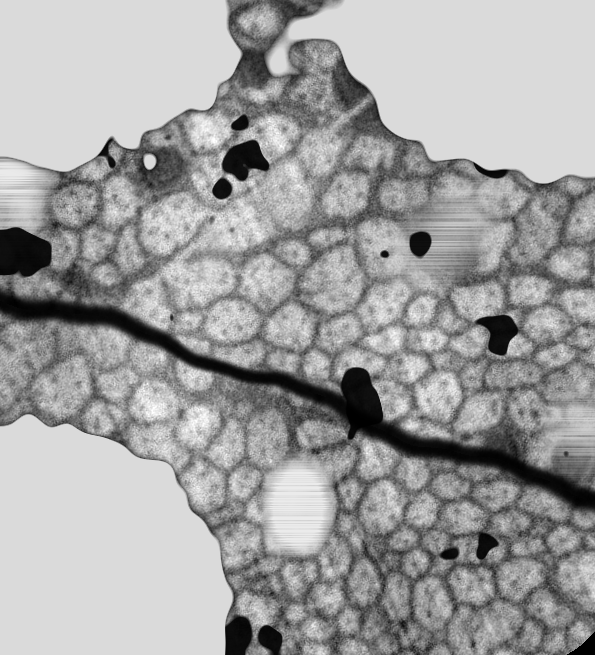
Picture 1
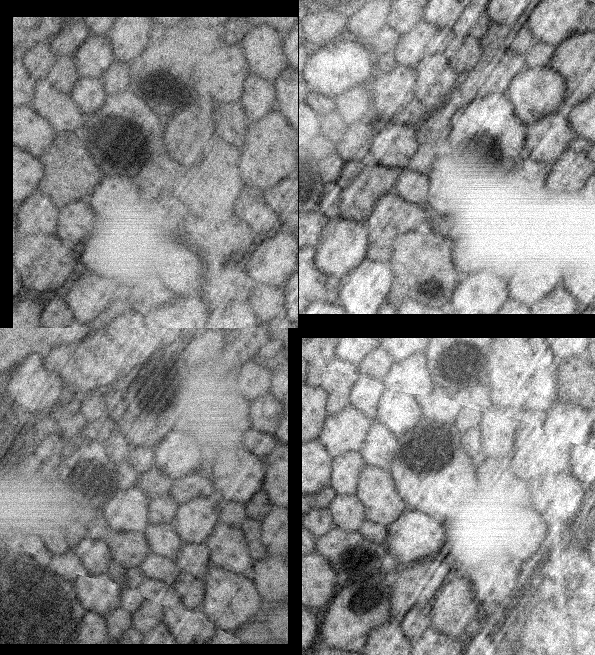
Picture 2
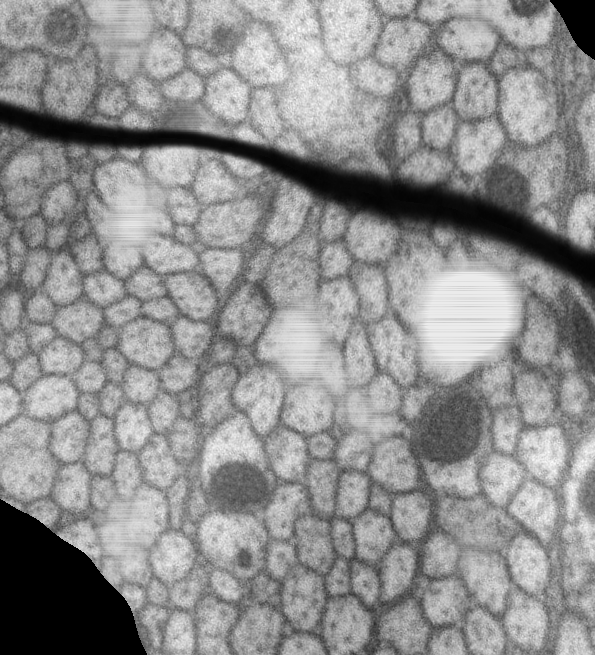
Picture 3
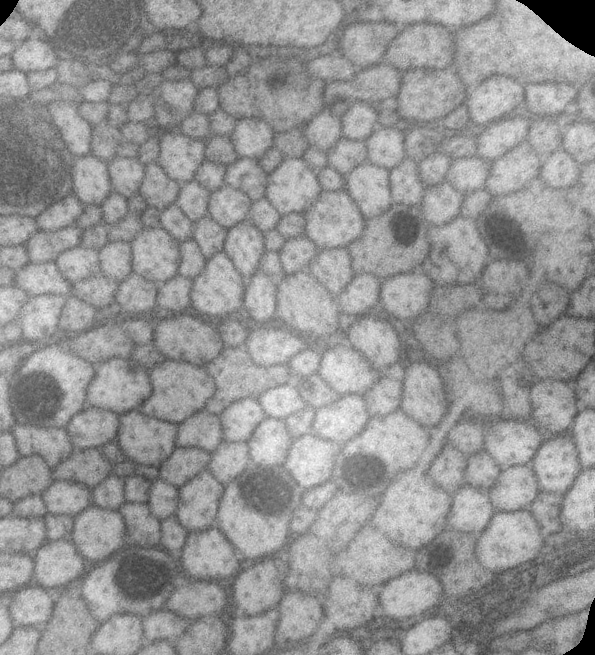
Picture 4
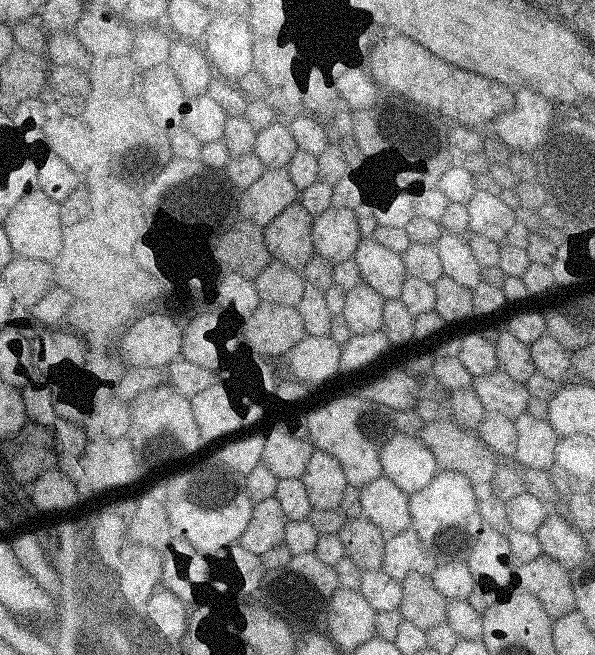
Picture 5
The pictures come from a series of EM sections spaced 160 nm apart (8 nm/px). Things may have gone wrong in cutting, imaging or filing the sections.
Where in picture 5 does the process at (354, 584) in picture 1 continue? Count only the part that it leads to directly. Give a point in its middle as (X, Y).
(456, 305)

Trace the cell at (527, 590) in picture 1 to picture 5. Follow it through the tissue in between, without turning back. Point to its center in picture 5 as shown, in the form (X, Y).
(552, 358)

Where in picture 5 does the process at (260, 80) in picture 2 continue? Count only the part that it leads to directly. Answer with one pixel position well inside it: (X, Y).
(54, 179)

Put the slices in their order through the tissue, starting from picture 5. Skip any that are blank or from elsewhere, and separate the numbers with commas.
5, 2, 4, 3, 1

